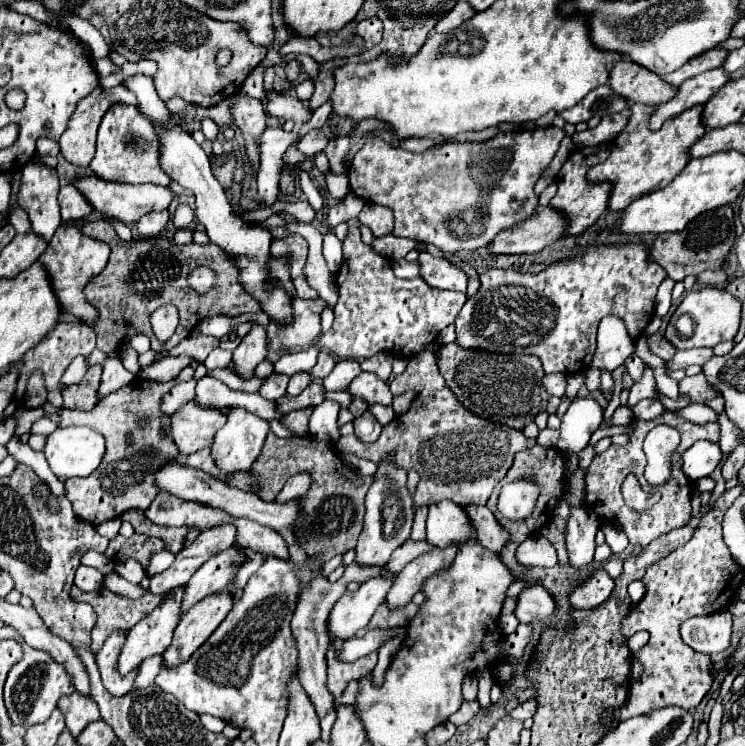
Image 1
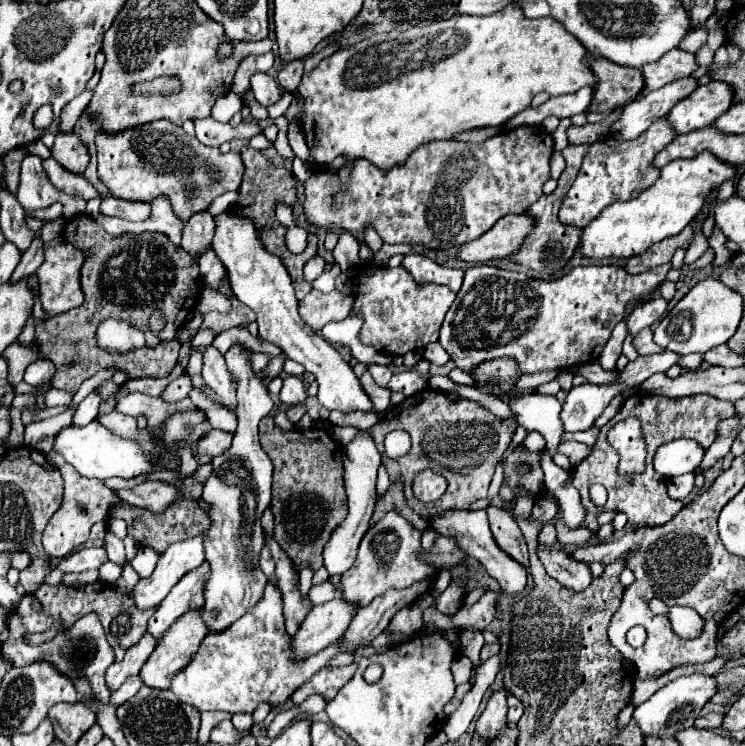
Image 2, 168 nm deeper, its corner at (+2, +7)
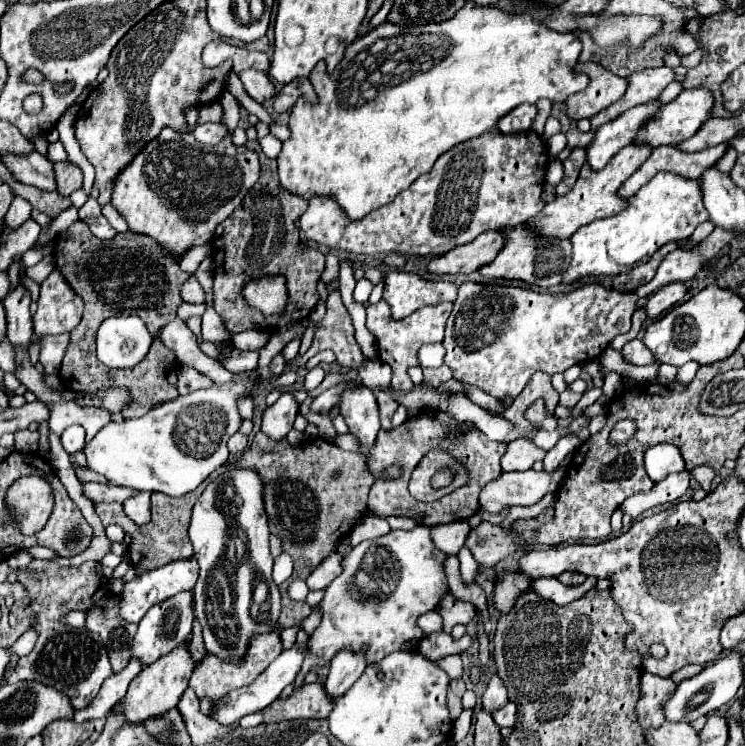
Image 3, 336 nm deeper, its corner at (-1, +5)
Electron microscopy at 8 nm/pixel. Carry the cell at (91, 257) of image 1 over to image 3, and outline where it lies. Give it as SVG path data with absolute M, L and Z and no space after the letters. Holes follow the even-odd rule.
M54 267L54 271L40 283L40 299L38 311L34 315L34 333L38 337L44 335L58 335L72 331L84 311L84 301L78 297L62 271Z

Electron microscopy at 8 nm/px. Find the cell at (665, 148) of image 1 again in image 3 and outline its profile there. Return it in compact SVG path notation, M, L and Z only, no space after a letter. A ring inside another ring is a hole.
M632 143L632 145L624 147L624 149L620 149L606 163L606 167L600 169L600 171L594 171L594 169L590 169L590 165L584 163L582 169L580 169L576 185L564 197L556 197L554 201L546 203L546 207L536 217L532 217L528 223L534 227L534 231L538 235L550 235L550 237L566 239L566 237L572 237L582 225L592 223L594 219L616 215L618 211L626 209L626 205L628 205L628 197L622 199L618 189L646 161L646 157L650 157L650 153L652 153L650 145Z

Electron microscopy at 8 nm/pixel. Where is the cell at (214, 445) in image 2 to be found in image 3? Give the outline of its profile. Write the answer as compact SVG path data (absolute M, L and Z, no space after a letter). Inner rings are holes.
M234 433L234 435L230 437L230 441L228 441L228 449L230 449L230 453L240 453L240 451L244 451L246 443L248 443L248 437L246 437L246 435Z

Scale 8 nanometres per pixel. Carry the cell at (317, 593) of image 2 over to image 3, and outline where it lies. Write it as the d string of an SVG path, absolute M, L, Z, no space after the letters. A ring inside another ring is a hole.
M314 607L314 609L312 609L312 613L310 613L310 615L304 619L302 627L304 627L304 631L306 631L308 635L312 635L312 633L314 633L314 629L320 625L320 621L322 621L320 609L318 609L318 607Z

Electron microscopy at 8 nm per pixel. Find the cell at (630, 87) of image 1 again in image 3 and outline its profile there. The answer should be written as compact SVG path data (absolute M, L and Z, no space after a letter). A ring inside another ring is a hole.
M578 63L578 71L590 77L590 85L566 99L570 119L592 119L596 113L618 101L626 93L626 79L602 69L596 63Z

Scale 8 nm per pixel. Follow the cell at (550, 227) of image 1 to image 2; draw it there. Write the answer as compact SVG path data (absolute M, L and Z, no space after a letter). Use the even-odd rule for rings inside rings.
M505 215L491 231L461 245L457 257L465 263L487 263L491 259L509 257L515 247L523 243L527 231L531 231L531 219L527 219L527 215Z

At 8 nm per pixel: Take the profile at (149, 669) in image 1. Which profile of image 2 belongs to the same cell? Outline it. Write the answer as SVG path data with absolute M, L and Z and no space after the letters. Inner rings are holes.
M139 675L127 679L127 683L123 683L123 687L121 687L119 691L111 693L111 705L113 705L113 707L121 707L123 703L127 703L127 701L141 689L141 685L143 685L143 683L141 683Z

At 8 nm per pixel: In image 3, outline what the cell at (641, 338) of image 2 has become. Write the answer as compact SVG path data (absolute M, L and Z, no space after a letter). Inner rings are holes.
M632 339L630 343L626 343L624 349L622 349L624 359L626 359L628 363L632 363L632 365L650 365L650 363L654 363L654 355L648 353L646 345L644 345L644 353L640 353L640 351L642 351L640 345L644 345L642 339Z

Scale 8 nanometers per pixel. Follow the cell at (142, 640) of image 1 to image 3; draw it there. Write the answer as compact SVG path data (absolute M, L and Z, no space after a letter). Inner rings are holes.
M130 659L130 663L120 671L114 673L108 681L102 683L96 699L86 707L74 713L74 721L86 721L86 719L98 719L98 717L106 717L116 703L120 703L128 691L130 681L142 671L142 661L134 661Z

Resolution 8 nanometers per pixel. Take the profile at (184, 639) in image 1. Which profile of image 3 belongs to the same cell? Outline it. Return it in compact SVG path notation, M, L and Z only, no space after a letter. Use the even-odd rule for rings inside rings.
M186 641L186 645L178 645L178 649L174 649L174 653L170 653L170 655L166 653L166 657L160 657L158 661L154 661L154 665L146 665L138 673L138 677L130 683L124 701L118 703L114 709L122 711L126 715L126 721L130 721L130 723L140 723L148 717L158 717L178 705L182 693L188 687L188 679L190 679L192 671L194 671L194 659L190 657L190 649L188 649L188 641Z

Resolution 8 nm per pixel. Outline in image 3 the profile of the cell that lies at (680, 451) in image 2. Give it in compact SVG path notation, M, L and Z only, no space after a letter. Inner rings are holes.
M660 443L650 447L644 455L644 463L646 463L646 473L654 483L666 479L672 473L686 471L686 461L680 449L670 443Z

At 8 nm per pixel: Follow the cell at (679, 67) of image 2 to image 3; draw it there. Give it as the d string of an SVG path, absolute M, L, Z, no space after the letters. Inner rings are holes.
M662 65L662 67L652 67L652 69L644 69L638 73L632 73L628 77L628 89L624 93L622 99L618 99L616 103L612 103L610 107L602 109L598 115L594 115L590 119L592 127L598 129L604 123L610 123L612 119L616 119L618 115L622 115L624 111L648 103L652 99L658 99L660 93L664 91L664 87L668 83L672 83L676 79L676 73L672 67Z

